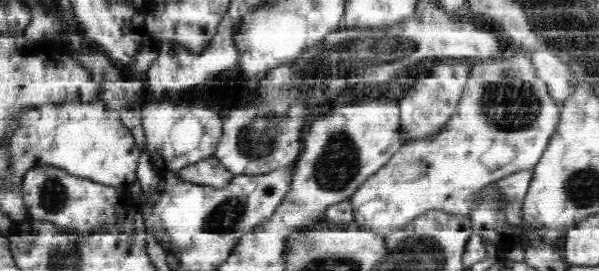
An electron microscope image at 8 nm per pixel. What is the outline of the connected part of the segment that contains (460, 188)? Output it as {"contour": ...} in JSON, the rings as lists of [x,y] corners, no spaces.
{"contour":[[[515,55],[515,57],[507,59],[507,61],[503,61],[503,59],[497,59],[497,61],[489,59],[487,61],[480,61],[479,65],[472,66],[469,81],[465,84],[462,96],[459,98],[459,103],[454,110],[455,113],[446,121],[446,124],[440,129],[439,133],[403,143],[400,149],[393,154],[393,157],[375,175],[369,177],[367,181],[364,181],[357,188],[355,194],[349,199],[353,210],[353,225],[357,225],[359,228],[367,228],[371,231],[383,232],[384,235],[388,235],[392,230],[404,228],[413,219],[429,210],[468,216],[469,212],[473,211],[474,196],[477,195],[478,191],[487,187],[489,183],[497,181],[497,179],[500,180],[517,171],[532,169],[536,166],[536,163],[540,161],[541,156],[544,154],[557,124],[560,122],[561,104],[556,103],[556,100],[552,99],[551,95],[548,94],[548,87],[546,87],[546,83],[543,80],[537,77],[530,57]]]}

